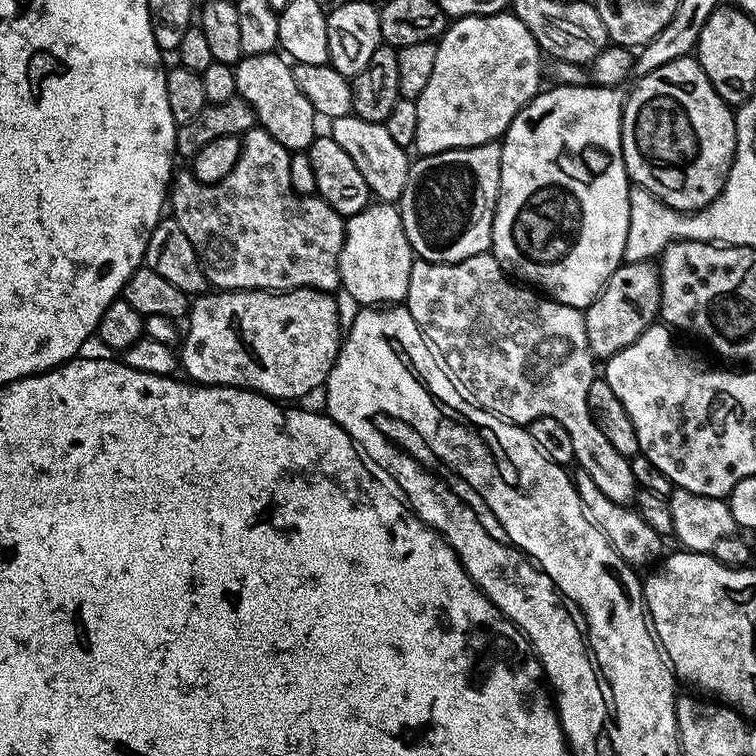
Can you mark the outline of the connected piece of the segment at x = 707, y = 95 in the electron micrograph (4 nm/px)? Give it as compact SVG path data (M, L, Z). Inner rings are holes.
M691 55L658 66L635 81L636 89L627 93L624 117L620 120L620 145L628 179L637 188L650 190L666 206L680 212L699 212L714 202L724 189L732 159L736 157L736 118L733 109L716 93L699 60Z

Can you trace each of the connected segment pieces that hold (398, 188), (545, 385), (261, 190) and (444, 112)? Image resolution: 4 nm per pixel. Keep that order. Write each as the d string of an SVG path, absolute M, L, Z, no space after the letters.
M356 115L334 118L330 121L330 135L346 154L350 154L350 159L354 166L362 173L362 178L370 186L373 197L380 202L396 202L406 190L408 181L408 169L410 167L409 153L390 135L390 130L378 122L366 122L366 118L358 118Z
M491 251L453 264L435 264L416 258L410 270L406 307L414 322L418 322L432 351L447 368L458 391L463 392L478 407L501 418L510 417L513 424L526 426L531 420L543 416L558 418L574 442L575 463L578 467L590 474L598 489L612 502L631 505L638 491L632 461L610 446L602 430L598 430L592 421L588 409L590 382L597 375L598 368L592 365L594 357L586 338L583 311L560 304L523 283L520 285L515 282L520 283L509 275Z
M257 126L244 133L238 162L234 166L234 170L230 174L226 174L226 178L222 178L219 184L203 184L188 170L175 173L170 185L170 216L171 219L178 222L178 226L182 226L186 238L190 238L190 242L200 259L200 264L208 275L209 285L220 290L239 290L242 292L289 292L295 288L317 288L320 292L335 293L341 287L340 255L344 245L345 217L339 216L326 201L319 198L305 198L295 192L290 182L291 161L291 155L288 149L282 146L282 142L278 142L268 131Z
M511 11L452 20L436 44L430 82L426 82L426 90L422 90L415 101L418 106L415 151L418 150L420 156L433 156L446 150L499 141L508 131L510 122L514 122L516 115L541 91L540 60L542 53L534 34L530 34Z

